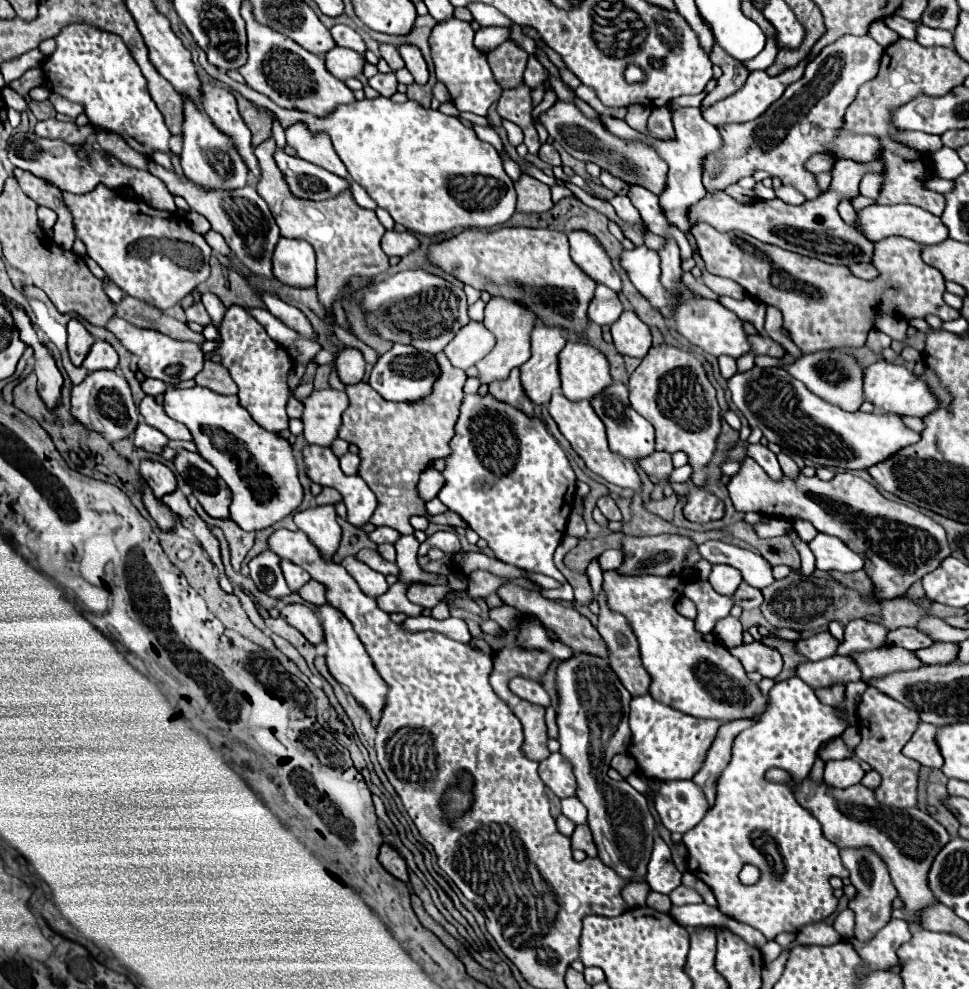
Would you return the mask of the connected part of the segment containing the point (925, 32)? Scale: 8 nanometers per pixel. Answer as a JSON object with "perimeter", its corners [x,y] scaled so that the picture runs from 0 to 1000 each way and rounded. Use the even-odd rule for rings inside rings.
{"perimeter":[[[956,25],[945,27],[945,41],[949,41],[954,48],[982,48],[982,33],[972,29],[960,29]]]}

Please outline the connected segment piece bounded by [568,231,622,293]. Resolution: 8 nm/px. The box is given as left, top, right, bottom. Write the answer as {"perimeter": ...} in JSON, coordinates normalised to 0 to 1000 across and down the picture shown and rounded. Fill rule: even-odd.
{"perimeter":[[[590,234],[586,236],[588,242],[588,260],[590,264],[615,286],[630,290],[632,294],[642,294],[642,284],[627,256],[621,252],[617,242],[605,234]]]}

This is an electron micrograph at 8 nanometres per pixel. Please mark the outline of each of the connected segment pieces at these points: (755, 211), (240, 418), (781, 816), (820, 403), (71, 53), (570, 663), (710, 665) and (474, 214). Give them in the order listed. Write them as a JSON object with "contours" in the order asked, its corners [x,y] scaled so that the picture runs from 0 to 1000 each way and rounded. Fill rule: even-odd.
{"contours":[[[[908,161],[890,165],[890,167],[881,165],[881,163],[863,163],[859,191],[824,209],[813,207],[805,201],[764,207],[755,199],[751,199],[747,193],[741,193],[739,197],[729,195],[729,199],[712,211],[710,221],[714,228],[729,223],[735,230],[739,230],[741,234],[768,234],[768,236],[780,240],[782,244],[803,248],[817,256],[840,260],[850,266],[865,266],[865,268],[873,268],[873,270],[879,266],[900,266],[902,246],[896,244],[894,240],[890,240],[881,230],[875,230],[867,221],[863,209],[867,205],[867,197],[879,199],[885,195],[888,181],[892,179],[893,175],[908,175],[910,171],[911,166]]],[[[211,391],[198,393],[171,393],[169,416],[173,422],[190,428],[200,442],[206,460],[225,476],[239,496],[237,521],[252,537],[277,535],[312,507],[312,490],[301,460],[301,450],[266,432],[256,416],[246,410],[244,399],[225,399]]],[[[815,685],[801,691],[793,705],[797,719],[786,723],[784,731],[760,743],[755,753],[755,767],[739,790],[739,810],[731,824],[710,842],[708,858],[712,865],[710,881],[737,901],[741,917],[745,917],[751,927],[776,935],[788,941],[793,949],[799,949],[807,941],[826,941],[830,935],[848,931],[859,925],[865,909],[859,903],[857,887],[871,889],[875,887],[875,879],[867,871],[865,856],[850,848],[846,832],[830,816],[824,814],[815,795],[791,790],[788,782],[795,776],[805,776],[811,778],[819,788],[828,790],[836,782],[846,753],[859,745],[867,745],[875,733],[871,727],[863,725],[861,715],[846,711],[840,703],[840,697],[834,695],[826,685]],[[770,873],[780,875],[786,881],[784,891],[776,897],[770,897],[762,891],[762,883]]],[[[778,371],[776,375],[760,377],[751,383],[751,393],[774,432],[784,432],[788,442],[805,450],[809,458],[826,460],[848,472],[896,474],[916,464],[916,460],[925,460],[923,456],[929,456],[929,452],[949,446],[949,440],[937,434],[929,422],[916,418],[875,418],[838,399],[805,371],[793,371],[791,375]]],[[[72,23],[58,37],[58,50],[47,58],[43,72],[54,92],[85,104],[89,116],[99,128],[107,128],[124,137],[138,153],[157,159],[159,153],[173,153],[175,132],[167,114],[155,100],[151,80],[134,56],[128,41],[111,31],[89,23]]],[[[594,660],[590,666],[578,670],[576,678],[576,701],[578,701],[578,715],[576,715],[576,749],[578,749],[578,761],[592,774],[592,784],[596,790],[596,808],[607,818],[607,834],[611,838],[617,867],[621,873],[632,877],[642,887],[656,887],[667,885],[667,875],[671,871],[673,854],[675,854],[675,840],[677,830],[671,822],[671,814],[665,804],[660,804],[648,790],[632,790],[625,782],[630,778],[630,767],[636,761],[646,761],[646,755],[650,751],[650,735],[648,735],[648,711],[652,703],[644,697],[640,687],[634,683],[634,678],[627,674],[625,666]]],[[[632,577],[623,579],[623,596],[627,600],[630,616],[646,622],[656,644],[658,644],[663,672],[673,687],[669,701],[677,709],[687,711],[687,713],[691,713],[708,723],[720,725],[720,727],[741,727],[745,731],[751,731],[755,727],[784,727],[784,723],[788,721],[788,715],[793,715],[793,705],[786,703],[782,693],[770,685],[770,678],[764,672],[764,668],[753,662],[751,655],[744,651],[737,641],[741,651],[732,648],[731,641],[724,644],[716,636],[716,628],[698,620],[698,608],[701,608],[704,603],[700,596],[702,592],[704,592],[704,583],[698,583],[698,581],[683,585],[683,583],[673,583],[673,581],[669,581],[669,583],[638,583]]],[[[189,26],[187,30],[204,53],[205,64],[217,77],[231,84],[237,91],[246,92],[251,98],[266,107],[283,112],[285,120],[289,122],[289,126],[293,130],[297,130],[310,122],[320,130],[320,134],[341,137],[345,153],[357,167],[361,179],[380,193],[380,197],[390,205],[390,209],[398,211],[405,217],[405,221],[409,225],[417,228],[419,232],[423,232],[427,236],[436,236],[436,238],[452,238],[452,236],[466,234],[471,230],[487,232],[487,230],[518,228],[530,217],[533,193],[530,193],[528,181],[522,177],[522,173],[518,169],[518,161],[516,161],[514,153],[506,145],[495,143],[491,139],[489,130],[479,128],[473,118],[462,118],[454,112],[438,110],[429,102],[407,104],[398,98],[374,100],[374,102],[365,102],[361,106],[351,106],[336,118],[324,118],[324,116],[318,116],[318,114],[312,114],[305,110],[289,110],[273,96],[262,92],[253,84],[239,81],[232,73],[217,66],[213,54],[202,46],[194,29]]]]}

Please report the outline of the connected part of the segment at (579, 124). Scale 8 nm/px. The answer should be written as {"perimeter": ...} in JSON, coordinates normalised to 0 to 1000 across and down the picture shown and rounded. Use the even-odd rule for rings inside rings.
{"perimeter":[[[578,102],[557,120],[563,126],[568,139],[574,145],[578,145],[592,161],[601,165],[615,165],[619,171],[627,173],[640,183],[648,187],[660,187],[673,193],[675,197],[681,197],[681,193],[685,193],[689,167],[685,165],[685,161],[681,161],[677,151],[673,151],[667,143],[646,143],[632,137],[617,120],[607,120],[592,104]]]}

